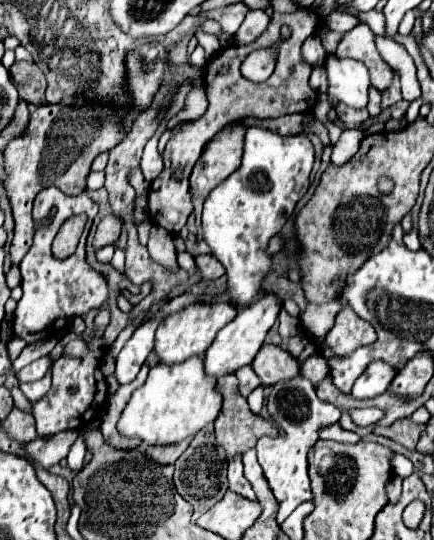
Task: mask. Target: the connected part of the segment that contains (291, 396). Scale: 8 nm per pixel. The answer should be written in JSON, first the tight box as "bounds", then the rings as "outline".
{"bounds":[255,376,342,524],"outline":[[[296,376],[292,380],[278,382],[276,386],[272,386],[266,406],[268,406],[272,420],[284,430],[284,434],[279,434],[276,437],[263,436],[258,440],[255,448],[258,462],[268,484],[270,486],[288,486],[284,490],[274,492],[274,498],[278,500],[276,522],[282,524],[292,514],[292,510],[296,506],[312,500],[308,476],[308,452],[318,442],[320,428],[336,424],[340,420],[342,412],[334,404],[326,404],[326,402],[318,400],[314,386],[304,376]]]}

